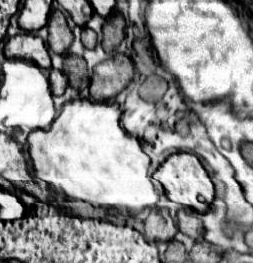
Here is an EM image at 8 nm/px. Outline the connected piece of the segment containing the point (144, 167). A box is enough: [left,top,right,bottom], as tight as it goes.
[28,98,158,212]

